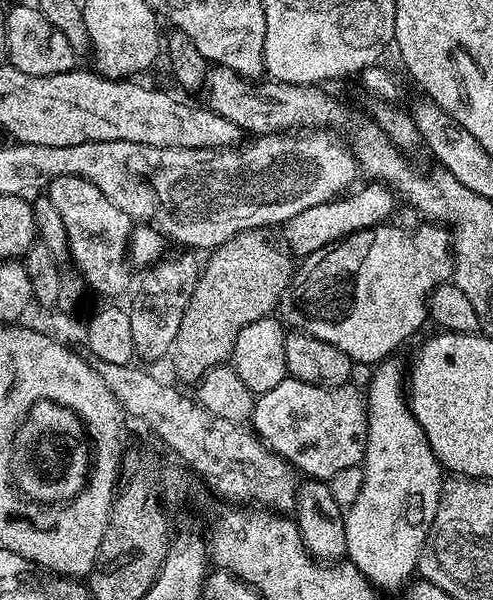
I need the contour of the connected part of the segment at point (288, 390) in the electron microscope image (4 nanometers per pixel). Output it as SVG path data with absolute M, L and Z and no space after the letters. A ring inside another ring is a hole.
M288 376L287 380L277 383L273 391L265 391L256 396L255 410L249 421L254 432L269 448L285 458L307 479L329 482L337 471L359 465L363 460L363 452L367 449L367 403L364 394L350 383L326 389Z

